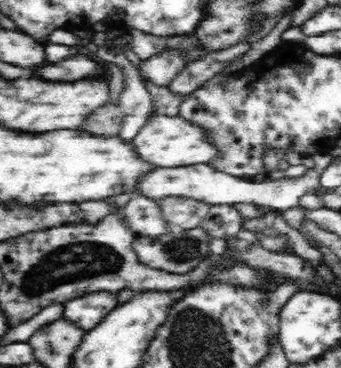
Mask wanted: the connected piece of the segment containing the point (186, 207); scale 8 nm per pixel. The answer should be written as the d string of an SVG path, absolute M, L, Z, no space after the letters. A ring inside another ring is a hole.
M165 198L161 209L163 217L175 226L189 230L201 226L210 205L191 198Z

